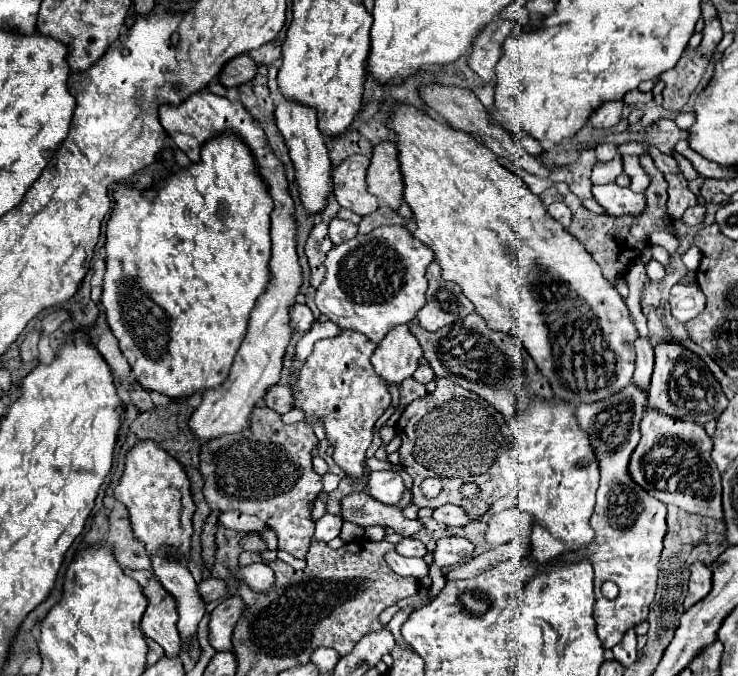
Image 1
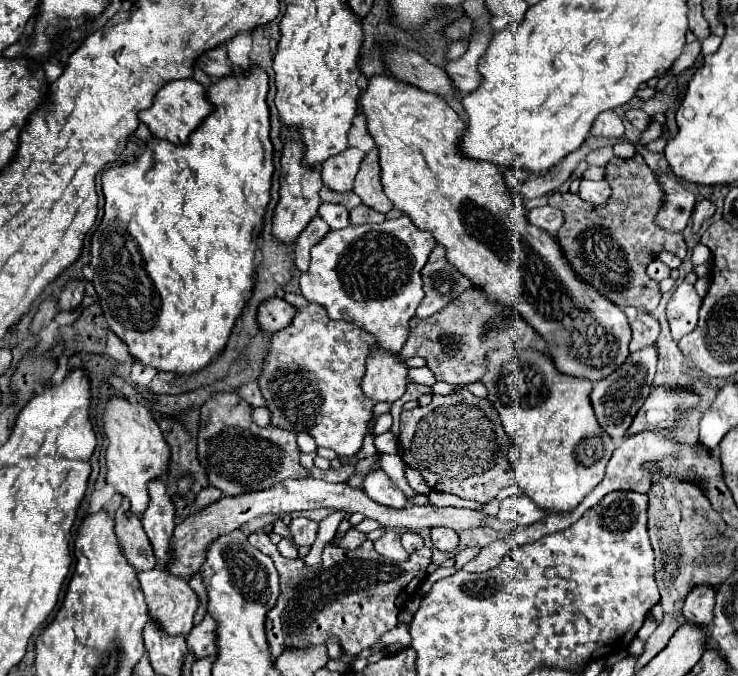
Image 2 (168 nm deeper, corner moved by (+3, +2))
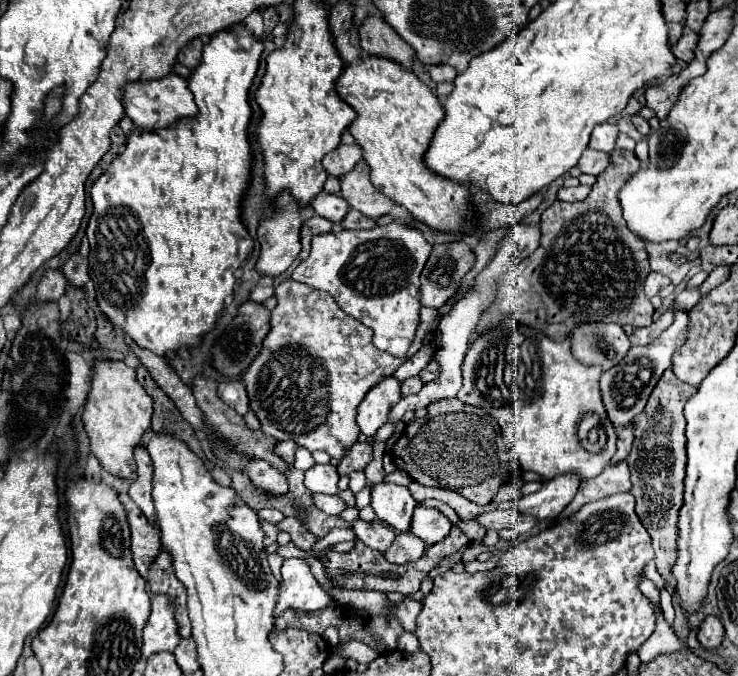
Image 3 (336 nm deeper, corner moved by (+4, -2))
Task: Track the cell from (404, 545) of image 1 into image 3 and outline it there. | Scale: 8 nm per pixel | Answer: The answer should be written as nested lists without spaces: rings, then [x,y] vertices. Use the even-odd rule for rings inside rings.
[[[398,533],[394,543],[390,545],[390,549],[384,553],[384,557],[392,563],[408,563],[408,561],[416,561],[422,557],[426,549],[426,543],[422,543],[422,539],[418,539],[416,535],[410,533]]]

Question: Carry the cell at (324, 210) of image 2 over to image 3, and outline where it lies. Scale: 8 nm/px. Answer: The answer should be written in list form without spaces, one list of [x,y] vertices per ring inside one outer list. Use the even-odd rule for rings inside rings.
[[[320,193],[320,195],[312,201],[312,209],[314,209],[320,217],[324,217],[324,219],[332,221],[334,225],[338,225],[338,223],[344,219],[346,211],[348,211],[348,203],[346,203],[340,195]]]

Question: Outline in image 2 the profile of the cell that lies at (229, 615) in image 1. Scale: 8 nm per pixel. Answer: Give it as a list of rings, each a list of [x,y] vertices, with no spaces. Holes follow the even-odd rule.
[[[205,615],[205,619],[185,635],[185,641],[197,659],[215,655],[215,621]]]

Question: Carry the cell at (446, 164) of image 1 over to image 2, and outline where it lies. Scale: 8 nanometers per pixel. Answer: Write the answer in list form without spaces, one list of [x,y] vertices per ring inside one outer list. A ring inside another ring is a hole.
[[[373,75],[367,81],[361,109],[367,117],[367,131],[379,149],[381,185],[389,201],[401,213],[409,215],[419,229],[431,231],[435,241],[447,247],[449,263],[469,277],[473,287],[483,289],[489,299],[495,299],[497,303],[515,307],[549,343],[549,353],[561,373],[591,381],[611,375],[629,355],[631,329],[625,313],[569,269],[555,237],[527,223],[525,213],[519,209],[513,195],[509,195],[509,189],[493,163],[459,155],[457,143],[465,133],[461,117],[439,95],[421,91],[387,75]]]

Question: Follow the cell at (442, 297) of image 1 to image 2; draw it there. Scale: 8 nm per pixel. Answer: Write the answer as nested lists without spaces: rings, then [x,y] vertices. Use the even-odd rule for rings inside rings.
[[[437,245],[431,251],[429,261],[423,267],[421,275],[425,297],[417,307],[419,319],[425,319],[435,311],[441,311],[449,301],[453,301],[467,287],[471,287],[471,281],[465,275],[461,275],[455,267],[451,267],[451,263],[447,263],[443,245]]]

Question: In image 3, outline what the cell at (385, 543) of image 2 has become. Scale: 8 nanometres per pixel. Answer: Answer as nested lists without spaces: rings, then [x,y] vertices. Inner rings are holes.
[[[358,519],[358,521],[354,521],[354,531],[356,531],[356,537],[364,545],[368,545],[370,549],[380,551],[380,553],[384,553],[392,545],[392,541],[396,537],[394,529],[386,527],[386,523],[378,521],[378,519],[372,521],[372,523],[364,523],[364,521]]]

